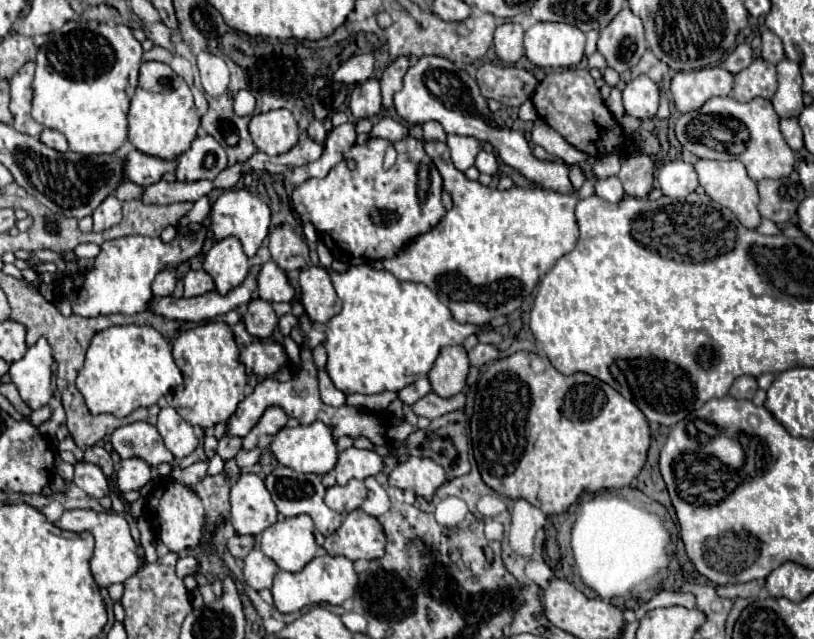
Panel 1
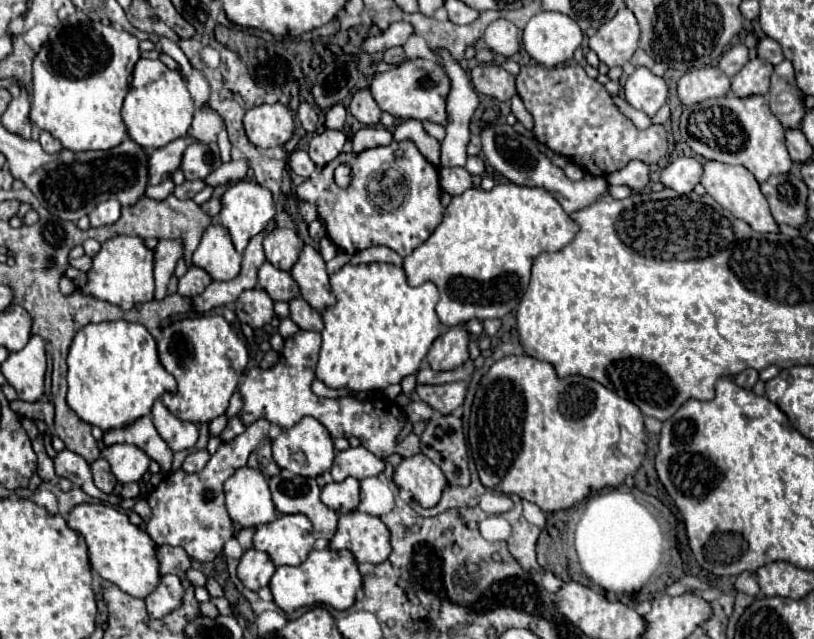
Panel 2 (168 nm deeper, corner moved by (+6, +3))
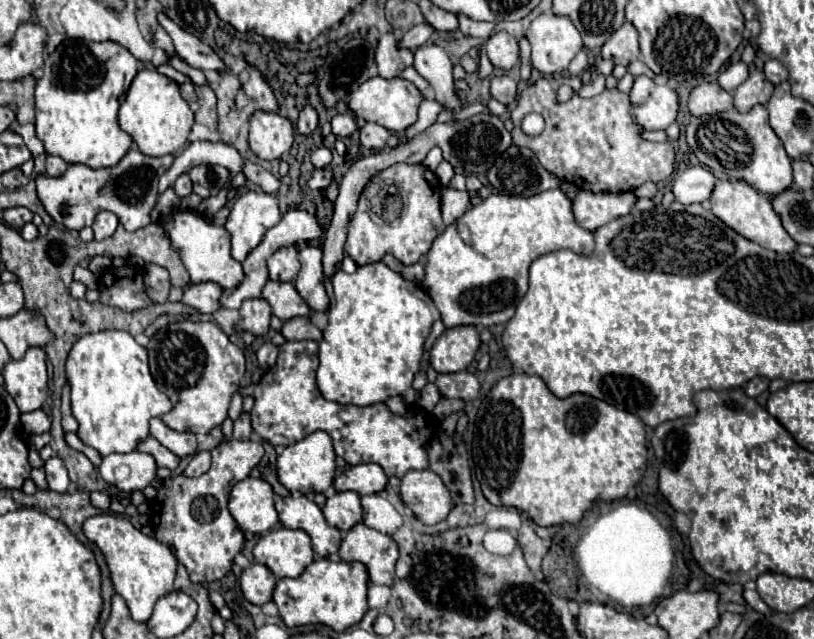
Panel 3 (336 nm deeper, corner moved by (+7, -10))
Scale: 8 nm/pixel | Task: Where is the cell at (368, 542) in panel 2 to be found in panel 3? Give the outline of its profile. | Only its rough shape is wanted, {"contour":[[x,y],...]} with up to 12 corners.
{"contour":[[355,524],[341,542],[343,562],[363,562],[373,584],[393,584],[397,544]]}

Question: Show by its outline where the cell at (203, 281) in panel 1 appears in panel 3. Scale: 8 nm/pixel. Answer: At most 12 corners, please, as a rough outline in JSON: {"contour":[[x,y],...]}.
{"contour":[[191,284],[183,304],[213,314],[219,308],[221,286]]}

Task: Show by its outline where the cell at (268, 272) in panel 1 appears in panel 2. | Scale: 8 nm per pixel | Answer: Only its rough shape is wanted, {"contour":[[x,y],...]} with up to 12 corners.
{"contour":[[264,263],[258,287],[272,301],[292,301],[300,295],[288,271]]}

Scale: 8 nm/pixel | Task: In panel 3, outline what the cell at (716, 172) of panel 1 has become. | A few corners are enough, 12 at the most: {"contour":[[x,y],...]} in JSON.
{"contour":[[717,180],[711,212],[775,252],[797,242],[771,198],[743,180]]}

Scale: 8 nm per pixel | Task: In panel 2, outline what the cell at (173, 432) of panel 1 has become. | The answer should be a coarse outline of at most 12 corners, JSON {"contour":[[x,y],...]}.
{"contour":[[162,401],[152,421],[172,451],[192,449],[198,427],[174,417]]}

